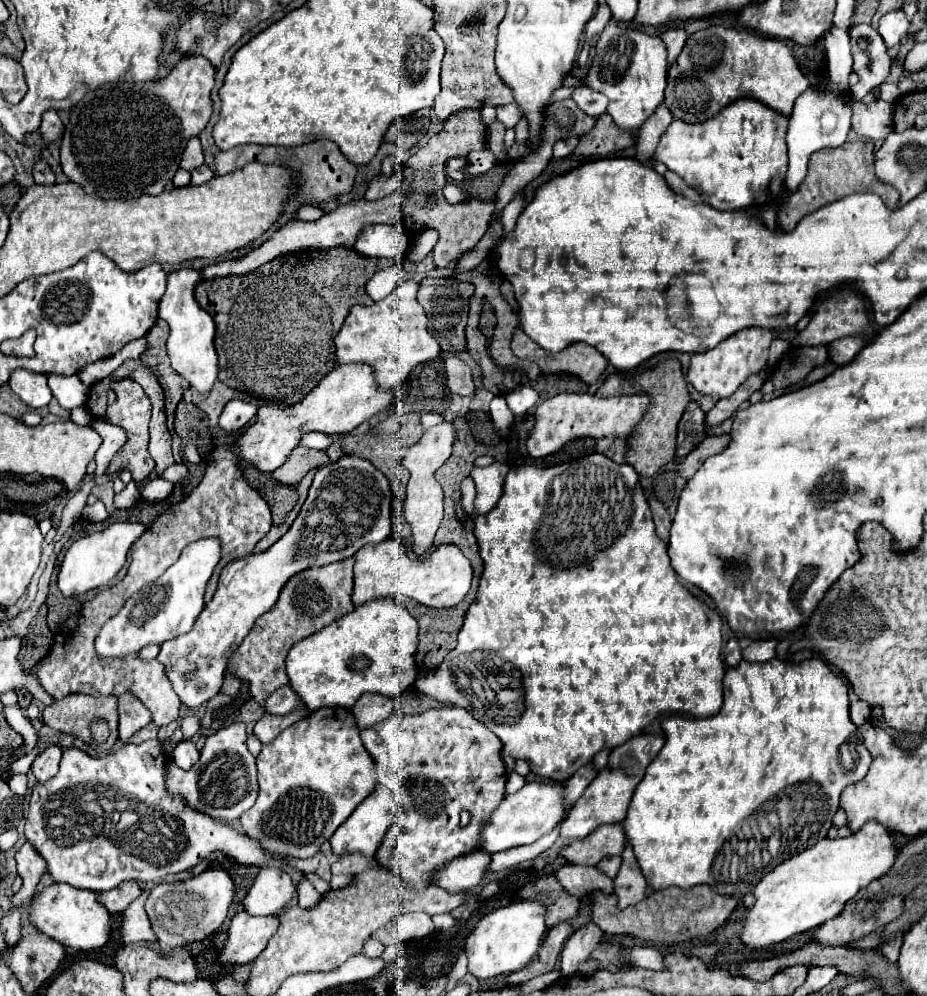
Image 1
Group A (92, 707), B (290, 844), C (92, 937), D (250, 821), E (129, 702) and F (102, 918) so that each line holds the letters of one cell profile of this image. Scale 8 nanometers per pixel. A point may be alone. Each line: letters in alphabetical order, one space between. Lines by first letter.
A
B D
C F
E

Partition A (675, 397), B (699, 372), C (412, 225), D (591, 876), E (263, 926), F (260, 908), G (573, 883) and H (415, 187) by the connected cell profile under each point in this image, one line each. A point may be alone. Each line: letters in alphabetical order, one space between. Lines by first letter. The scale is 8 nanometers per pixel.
A
B
C H
D G
E
F

